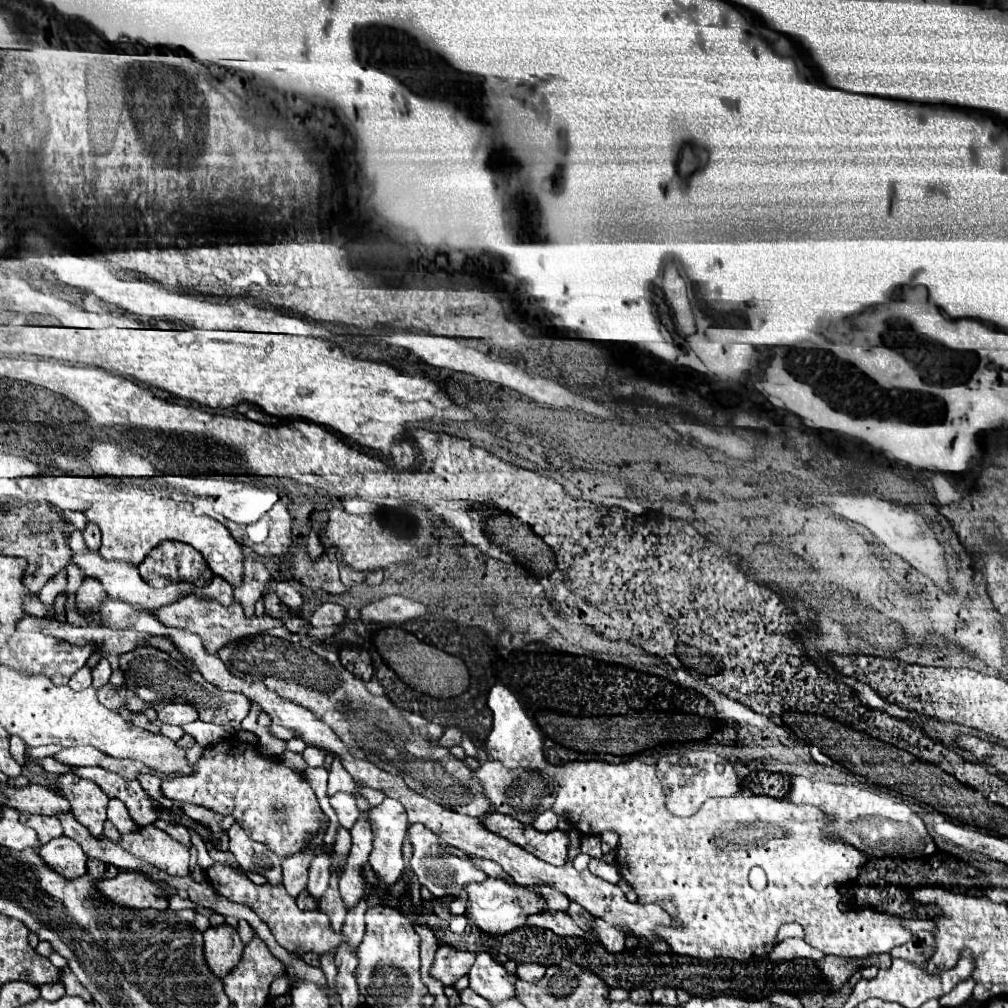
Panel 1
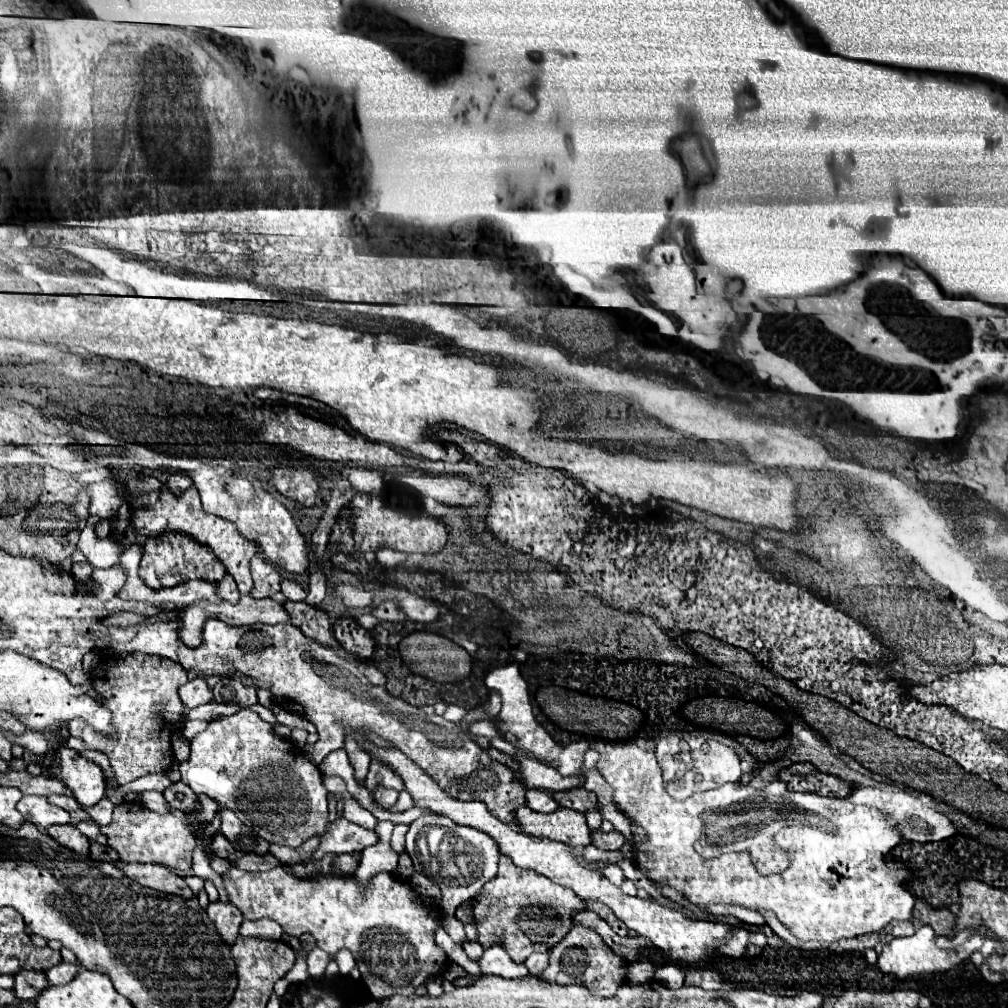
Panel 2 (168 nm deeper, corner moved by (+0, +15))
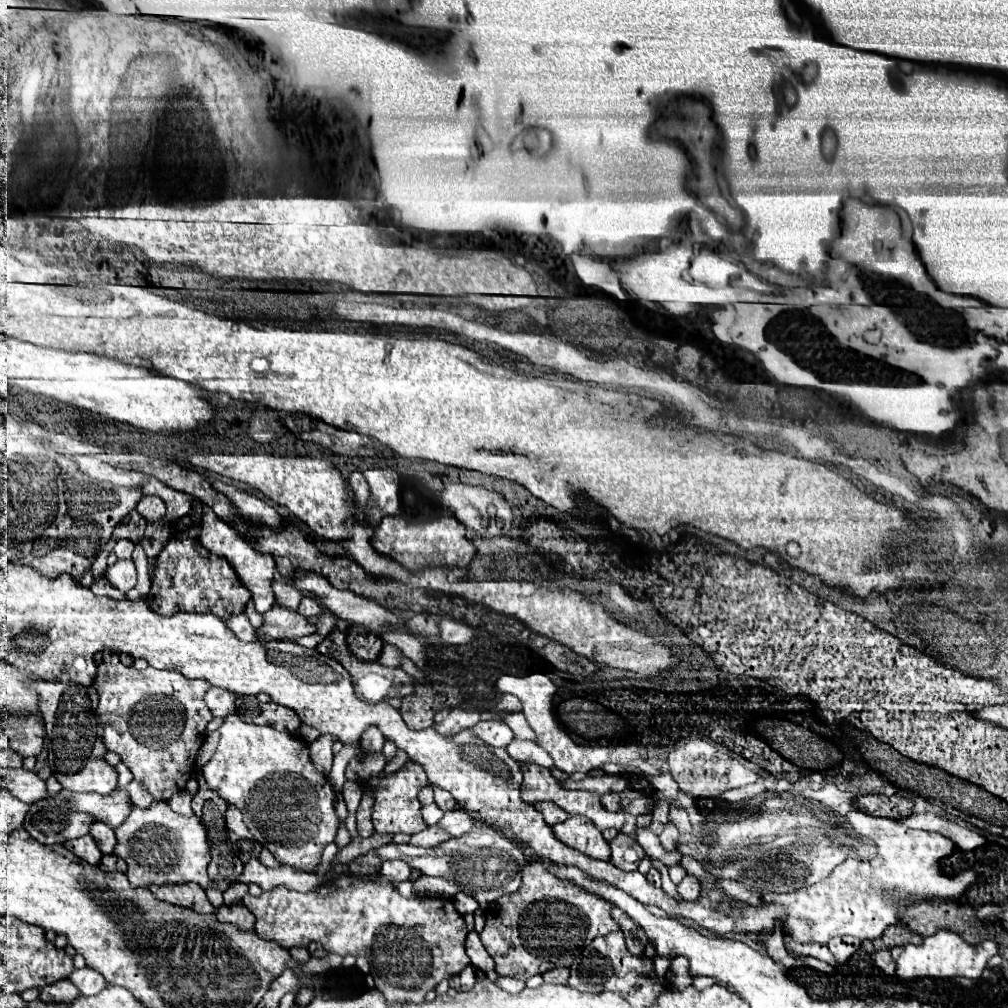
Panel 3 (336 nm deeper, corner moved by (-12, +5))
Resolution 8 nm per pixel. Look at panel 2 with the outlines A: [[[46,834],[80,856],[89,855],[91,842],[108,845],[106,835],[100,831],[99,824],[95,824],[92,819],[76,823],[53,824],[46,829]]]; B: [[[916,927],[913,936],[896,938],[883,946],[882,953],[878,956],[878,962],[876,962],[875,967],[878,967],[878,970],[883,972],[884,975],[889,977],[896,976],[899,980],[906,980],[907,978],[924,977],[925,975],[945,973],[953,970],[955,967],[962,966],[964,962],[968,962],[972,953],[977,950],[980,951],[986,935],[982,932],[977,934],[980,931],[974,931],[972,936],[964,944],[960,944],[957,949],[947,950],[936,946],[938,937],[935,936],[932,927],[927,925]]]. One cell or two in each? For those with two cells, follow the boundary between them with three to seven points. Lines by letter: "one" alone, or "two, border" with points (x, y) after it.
A: two, border (75, 823), (74, 825), (91, 841)
B: one

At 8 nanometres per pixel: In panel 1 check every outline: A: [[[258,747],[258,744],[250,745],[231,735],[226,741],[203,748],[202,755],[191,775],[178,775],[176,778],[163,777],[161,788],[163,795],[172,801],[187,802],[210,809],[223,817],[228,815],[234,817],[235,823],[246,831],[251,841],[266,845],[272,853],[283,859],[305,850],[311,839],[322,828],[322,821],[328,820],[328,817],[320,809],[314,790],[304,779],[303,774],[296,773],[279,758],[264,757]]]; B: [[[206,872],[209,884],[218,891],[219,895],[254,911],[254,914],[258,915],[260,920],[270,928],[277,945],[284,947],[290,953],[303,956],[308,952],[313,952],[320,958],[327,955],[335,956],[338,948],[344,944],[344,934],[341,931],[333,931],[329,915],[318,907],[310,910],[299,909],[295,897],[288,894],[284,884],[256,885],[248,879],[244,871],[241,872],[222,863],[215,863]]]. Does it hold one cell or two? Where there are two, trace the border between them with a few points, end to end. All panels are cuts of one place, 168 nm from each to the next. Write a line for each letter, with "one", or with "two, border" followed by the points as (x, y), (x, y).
A: one
B: one

